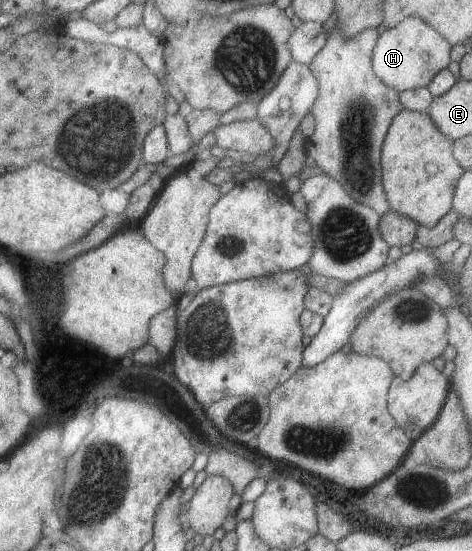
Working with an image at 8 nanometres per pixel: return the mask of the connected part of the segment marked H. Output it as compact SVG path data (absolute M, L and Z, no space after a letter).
M408 17L379 34L373 48L373 69L378 78L390 88L402 91L427 87L442 69L450 64L452 45L423 18Z

